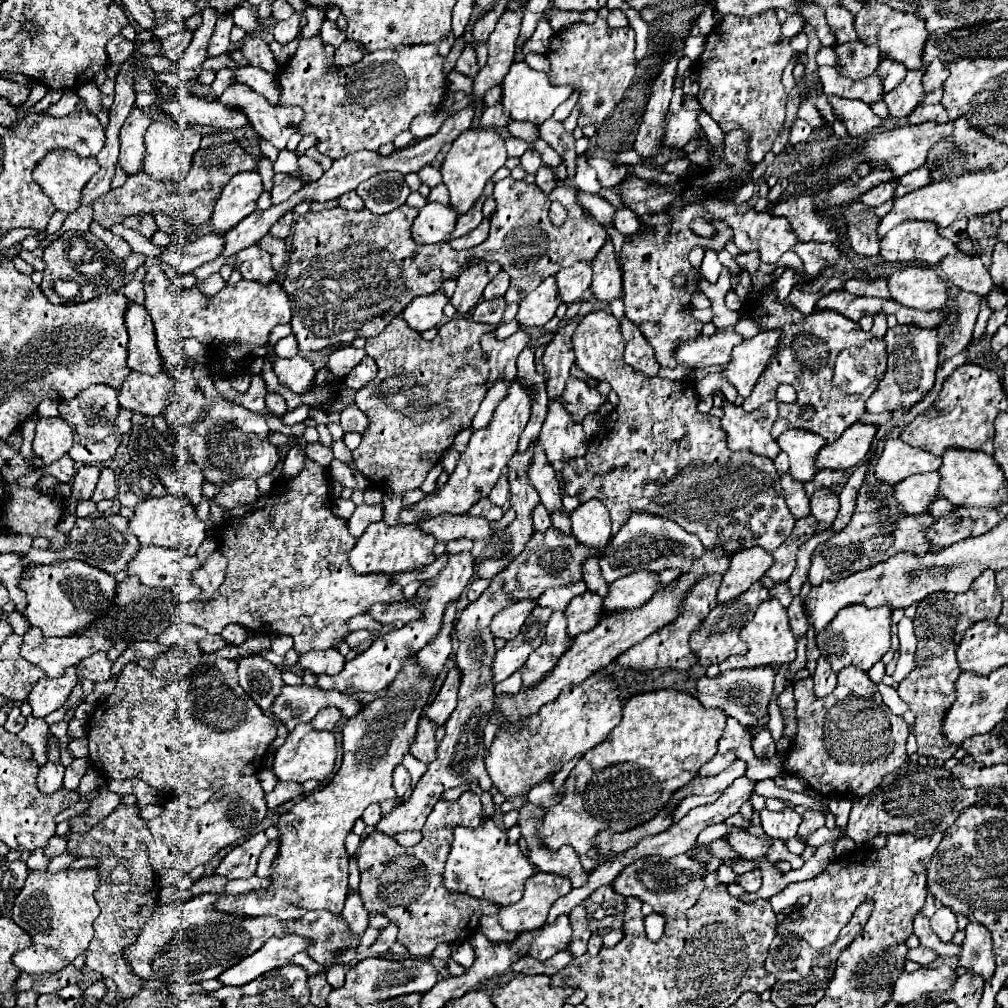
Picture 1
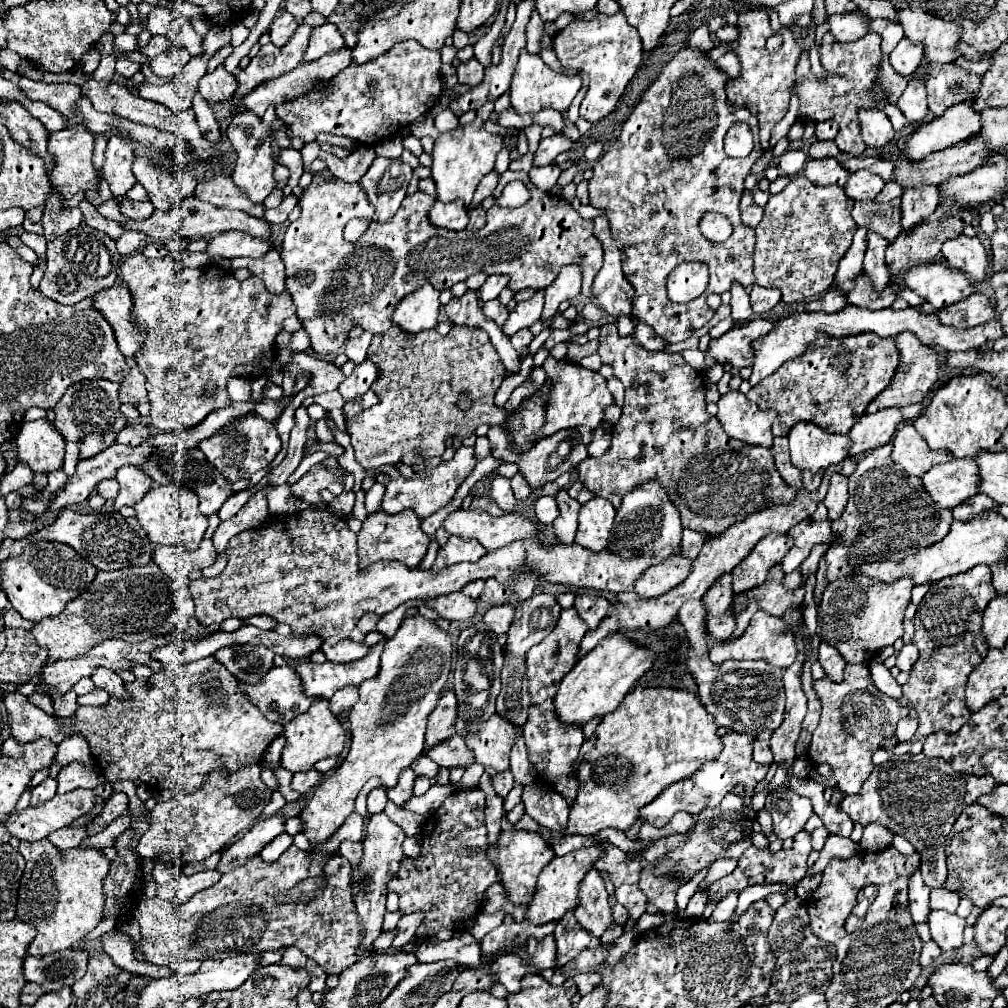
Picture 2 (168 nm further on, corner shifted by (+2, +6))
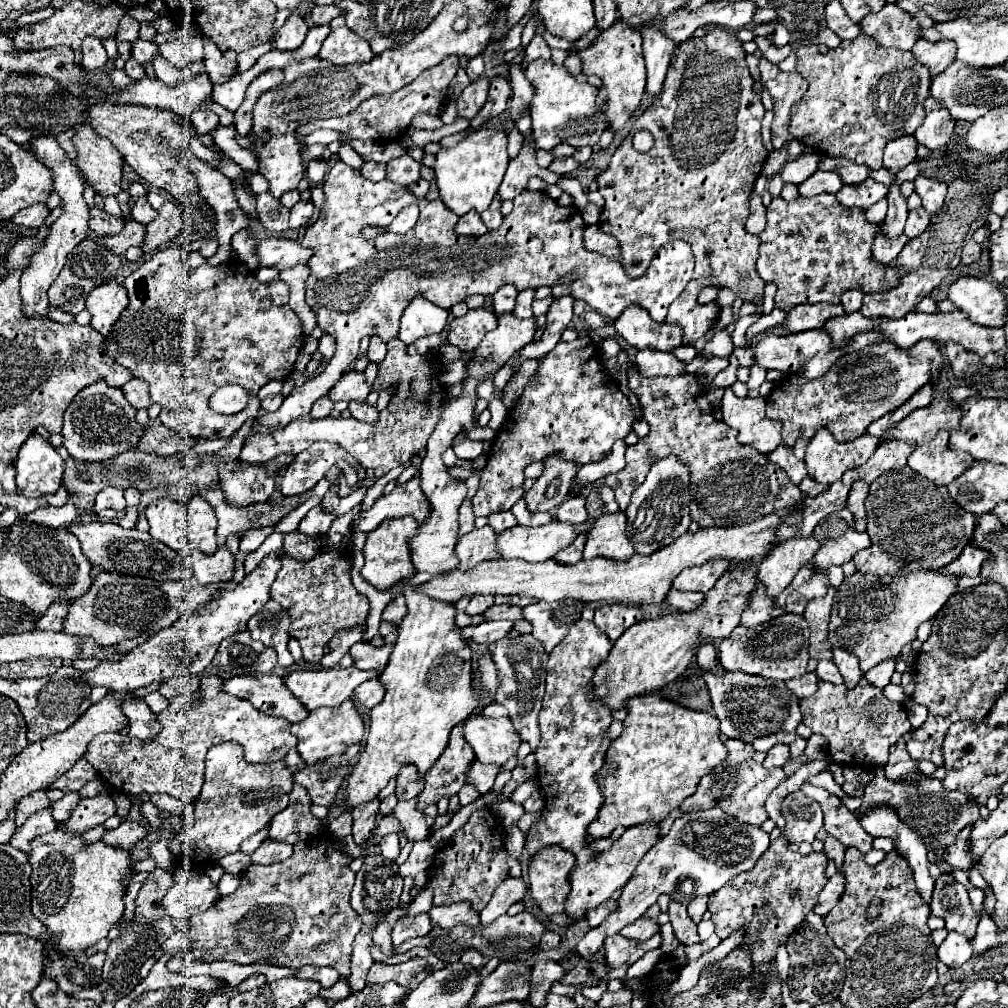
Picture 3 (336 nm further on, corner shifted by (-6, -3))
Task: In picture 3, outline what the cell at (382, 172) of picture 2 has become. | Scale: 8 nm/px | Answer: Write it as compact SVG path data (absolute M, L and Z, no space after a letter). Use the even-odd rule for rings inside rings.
M411 156L393 158L387 164L387 180L397 182L401 186L409 186L411 182L419 180L419 168L421 168L421 164L415 162Z

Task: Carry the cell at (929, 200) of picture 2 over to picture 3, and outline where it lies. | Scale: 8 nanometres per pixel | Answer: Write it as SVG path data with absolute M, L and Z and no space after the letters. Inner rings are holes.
M917 176L915 192L921 196L923 208L929 214L933 214L933 212L937 212L943 206L943 200L945 200L945 194L947 194L947 184L941 182L941 180Z

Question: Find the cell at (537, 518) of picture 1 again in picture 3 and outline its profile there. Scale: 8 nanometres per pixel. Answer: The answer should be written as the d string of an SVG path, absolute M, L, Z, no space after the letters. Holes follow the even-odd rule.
M577 494L567 498L555 512L559 522L585 522L587 520L587 508L585 508L585 496Z

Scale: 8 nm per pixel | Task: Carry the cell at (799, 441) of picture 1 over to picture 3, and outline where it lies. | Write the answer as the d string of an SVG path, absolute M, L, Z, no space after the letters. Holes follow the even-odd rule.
M823 428L813 436L807 446L807 472L813 480L829 486L839 480L847 470L863 466L875 454L877 446L879 438L871 434L863 434L859 440L841 444L831 436L831 432Z

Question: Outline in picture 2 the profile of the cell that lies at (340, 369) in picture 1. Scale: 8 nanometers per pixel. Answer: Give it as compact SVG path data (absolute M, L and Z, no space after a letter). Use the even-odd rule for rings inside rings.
M365 331L361 337L349 339L349 341L345 343L345 347L343 347L343 353L349 357L349 361L353 361L355 365L359 365L359 363L363 363L365 357L367 357L367 349L369 349L371 339L373 339L373 333Z

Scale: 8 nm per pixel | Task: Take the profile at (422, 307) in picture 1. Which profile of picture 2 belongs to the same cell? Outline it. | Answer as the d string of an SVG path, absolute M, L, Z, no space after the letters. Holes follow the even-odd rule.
M425 283L421 289L403 297L393 313L393 323L397 323L407 333L419 333L435 329L439 315L439 289Z

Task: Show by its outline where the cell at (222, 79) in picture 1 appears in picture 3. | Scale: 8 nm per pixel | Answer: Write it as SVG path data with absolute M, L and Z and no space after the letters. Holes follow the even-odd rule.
M261 44L261 46L257 46L257 48L251 48L251 50L247 50L247 52L243 52L243 54L239 54L237 56L237 66L239 66L239 72L245 72L245 70L249 70L263 54L267 54L271 50L271 44Z

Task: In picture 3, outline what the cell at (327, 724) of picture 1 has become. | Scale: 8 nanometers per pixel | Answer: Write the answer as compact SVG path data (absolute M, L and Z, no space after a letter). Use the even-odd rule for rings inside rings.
M375 678L375 680L363 682L363 684L355 690L353 700L355 700L359 706L363 706L363 708L373 708L373 706L377 706L377 704L383 700L383 696L385 696L385 688L383 688L383 684L379 684L379 678Z

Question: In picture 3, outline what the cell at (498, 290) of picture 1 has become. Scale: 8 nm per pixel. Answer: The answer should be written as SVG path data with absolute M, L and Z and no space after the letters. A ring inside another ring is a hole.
M507 284L503 288L499 288L495 294L493 294L493 310L497 314L501 312L513 312L515 308L515 298L517 298L517 288Z

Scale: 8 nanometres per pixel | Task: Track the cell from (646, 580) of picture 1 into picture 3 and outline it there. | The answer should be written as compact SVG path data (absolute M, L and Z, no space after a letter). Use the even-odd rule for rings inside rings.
M709 560L707 564L685 568L673 582L677 590L693 590L693 592L709 592L715 582L727 572L731 560Z

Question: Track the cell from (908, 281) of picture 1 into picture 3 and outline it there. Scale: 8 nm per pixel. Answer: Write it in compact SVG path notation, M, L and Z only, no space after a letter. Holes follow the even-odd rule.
M965 276L949 286L949 300L971 316L973 322L989 328L1007 324L1007 296L985 278Z

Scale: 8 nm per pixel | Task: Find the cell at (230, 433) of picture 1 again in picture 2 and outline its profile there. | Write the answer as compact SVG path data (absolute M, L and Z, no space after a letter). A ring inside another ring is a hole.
M247 413L235 419L235 423L219 429L215 435L211 435L211 439L203 439L203 443L199 443L199 449L205 453L205 459L221 475L225 475L229 483L233 483L239 479L249 479L259 469L267 467L281 451L281 439L275 431L275 425L267 423L263 417L255 413Z

